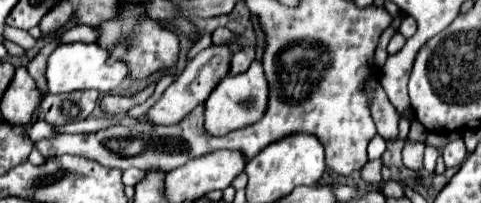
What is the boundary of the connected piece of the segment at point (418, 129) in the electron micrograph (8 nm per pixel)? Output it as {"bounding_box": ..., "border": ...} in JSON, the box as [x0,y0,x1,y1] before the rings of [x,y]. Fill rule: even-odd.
{"bounding_box":[408,120,428,142],"border":[[[414,120],[411,123],[410,130],[408,133],[409,141],[425,142],[427,135],[428,132],[421,123],[419,123],[417,120]]]}

